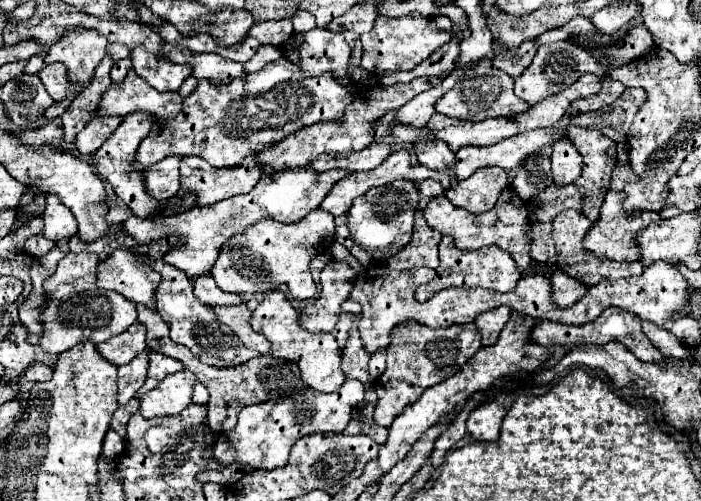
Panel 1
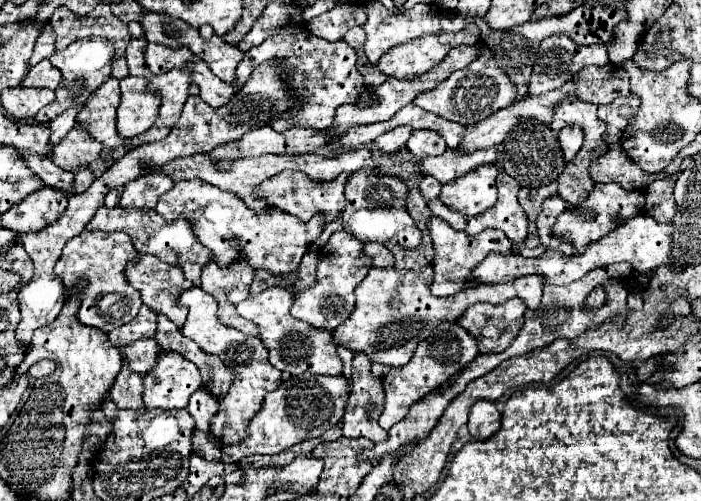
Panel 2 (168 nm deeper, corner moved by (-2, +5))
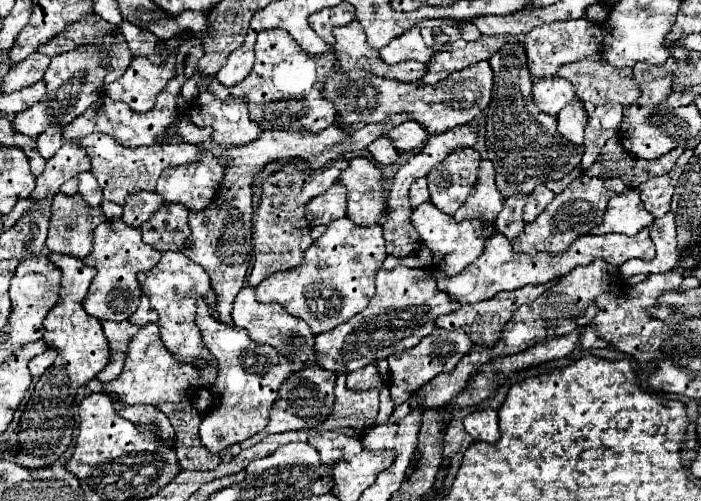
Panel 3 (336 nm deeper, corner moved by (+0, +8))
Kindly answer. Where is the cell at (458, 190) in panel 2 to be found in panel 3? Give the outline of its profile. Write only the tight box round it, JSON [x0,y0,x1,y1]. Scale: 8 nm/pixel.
[428,149,482,215]

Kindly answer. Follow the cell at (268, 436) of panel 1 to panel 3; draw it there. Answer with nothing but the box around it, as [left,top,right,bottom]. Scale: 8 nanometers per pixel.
[240,365,336,449]

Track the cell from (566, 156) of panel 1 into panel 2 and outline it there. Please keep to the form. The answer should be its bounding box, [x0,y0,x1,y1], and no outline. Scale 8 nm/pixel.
[558,126,584,162]

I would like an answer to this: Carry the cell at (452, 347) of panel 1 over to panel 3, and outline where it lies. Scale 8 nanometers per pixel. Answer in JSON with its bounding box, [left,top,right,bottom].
[388,329,474,407]

